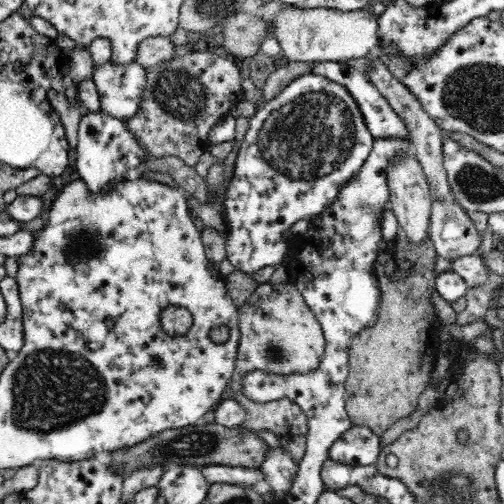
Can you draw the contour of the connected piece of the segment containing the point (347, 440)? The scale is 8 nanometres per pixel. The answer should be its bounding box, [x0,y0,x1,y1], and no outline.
[328,425,380,466]

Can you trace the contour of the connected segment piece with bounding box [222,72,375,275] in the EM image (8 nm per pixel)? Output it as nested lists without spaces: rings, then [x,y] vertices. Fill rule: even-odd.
[[[304,73],[302,76],[296,77],[290,84],[284,86],[276,98],[268,100],[266,104],[256,111],[256,114],[249,118],[249,129],[244,134],[244,140],[237,151],[235,164],[230,175],[229,184],[224,196],[224,220],[226,222],[227,236],[225,238],[225,250],[227,251],[227,259],[245,274],[252,275],[258,272],[264,266],[276,266],[285,260],[285,254],[288,250],[287,242],[283,239],[283,234],[290,231],[290,228],[299,220],[311,220],[322,213],[330,204],[335,201],[339,195],[340,189],[352,180],[354,175],[359,173],[360,167],[368,158],[373,147],[375,138],[365,125],[363,114],[360,112],[356,101],[349,95],[347,88],[343,84],[332,82],[326,76],[320,76],[319,73]]]

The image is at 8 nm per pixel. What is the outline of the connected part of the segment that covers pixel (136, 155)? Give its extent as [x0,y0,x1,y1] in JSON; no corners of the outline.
[76,111,149,192]

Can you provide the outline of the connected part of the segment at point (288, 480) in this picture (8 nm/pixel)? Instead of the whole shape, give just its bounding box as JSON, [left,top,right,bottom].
[260,447,298,503]

